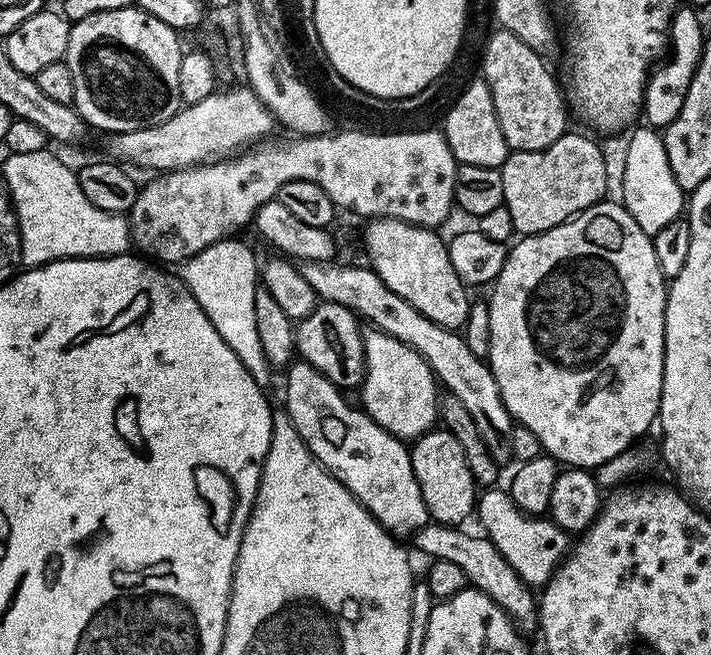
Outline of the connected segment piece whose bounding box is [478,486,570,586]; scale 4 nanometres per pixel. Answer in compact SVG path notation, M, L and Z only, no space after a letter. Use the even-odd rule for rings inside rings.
M500 486L481 491L478 496L478 516L483 535L492 540L494 546L506 558L510 566L529 586L543 586L556 573L570 548L570 536L559 528L551 518L529 516L513 502L511 495Z

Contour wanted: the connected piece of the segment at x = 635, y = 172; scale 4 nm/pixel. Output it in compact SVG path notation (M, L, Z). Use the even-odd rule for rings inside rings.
M651 126L635 127L624 156L621 203L626 212L642 227L644 233L656 235L658 230L681 217L686 194L678 186L666 155L663 135Z

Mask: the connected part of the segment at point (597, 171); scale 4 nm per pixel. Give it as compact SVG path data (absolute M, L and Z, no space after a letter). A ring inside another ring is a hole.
M569 130L558 142L554 142L546 150L530 150L529 152L509 151L506 162L499 168L502 174L503 207L510 210L510 218L514 222L516 232L521 237L533 236L539 232L550 230L562 222L572 219L590 206L599 204L608 193L608 164L604 161L604 152L588 136Z

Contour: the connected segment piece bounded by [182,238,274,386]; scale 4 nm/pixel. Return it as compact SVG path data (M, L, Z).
M240 238L219 240L186 261L182 268L182 279L192 297L198 302L198 306L202 306L206 318L210 318L214 330L222 334L222 342L226 342L226 346L230 346L230 350L238 354L242 366L250 370L252 377L260 381L261 385L268 386L274 372L268 363L266 354L262 352L262 342L258 339L258 326L254 319L254 298L258 287L258 264L256 268L255 254L240 241Z

